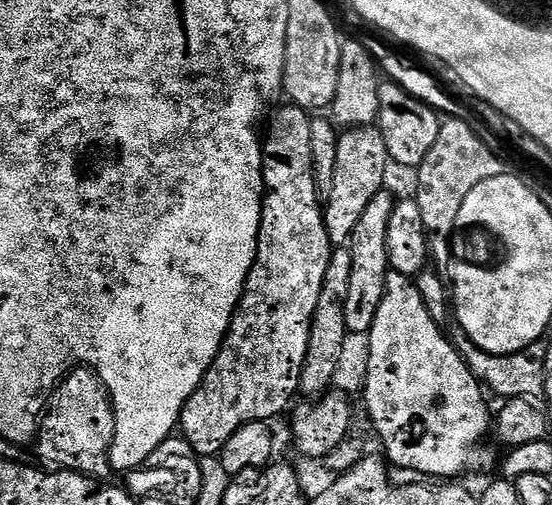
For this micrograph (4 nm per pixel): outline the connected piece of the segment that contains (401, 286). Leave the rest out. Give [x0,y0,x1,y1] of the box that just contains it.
[363,274,493,481]

